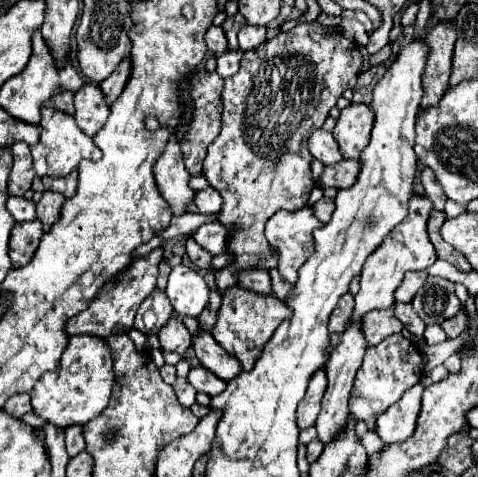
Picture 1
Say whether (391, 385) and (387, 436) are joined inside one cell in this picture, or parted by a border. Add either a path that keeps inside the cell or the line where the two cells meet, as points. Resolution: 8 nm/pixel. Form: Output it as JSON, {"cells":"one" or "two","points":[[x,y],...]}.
{"cells":"two","points":[[375,431],[377,418],[389,406],[398,402],[407,390],[410,390],[415,384],[419,383]]}

